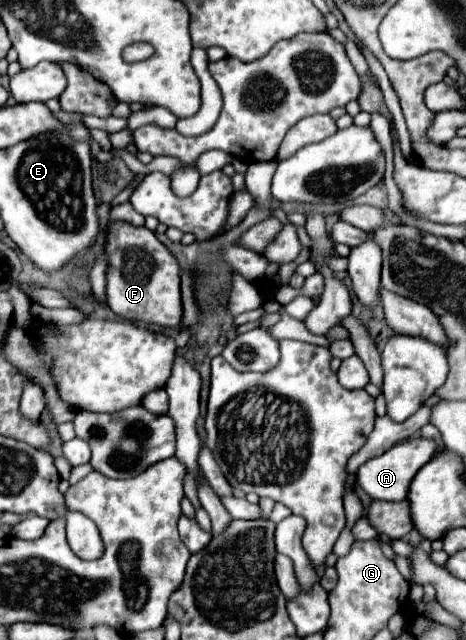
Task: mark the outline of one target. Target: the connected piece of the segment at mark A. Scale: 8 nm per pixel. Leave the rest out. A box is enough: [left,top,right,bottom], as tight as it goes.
[356,438,436,502]

